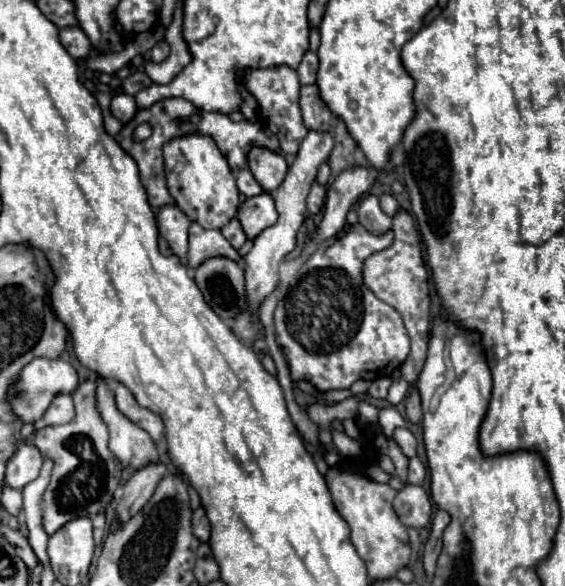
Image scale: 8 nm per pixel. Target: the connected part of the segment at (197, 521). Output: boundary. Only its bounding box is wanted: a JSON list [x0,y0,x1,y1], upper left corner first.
[193,509,211,541]

